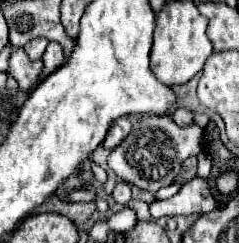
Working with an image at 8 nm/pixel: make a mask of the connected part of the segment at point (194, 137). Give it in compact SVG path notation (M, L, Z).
M140 117L134 119L132 133L118 145L118 149L110 153L108 165L124 181L130 181L140 189L156 193L160 187L172 185L180 175L182 163L188 157L198 155L200 151L202 129L198 125L180 127L172 121L172 117Z

